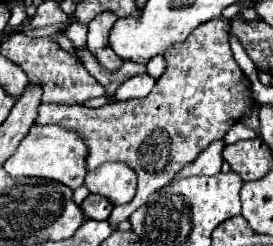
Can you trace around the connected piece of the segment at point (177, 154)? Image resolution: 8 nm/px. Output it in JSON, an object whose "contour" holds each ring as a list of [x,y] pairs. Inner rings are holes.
{"contour":[[[224,17],[206,21],[198,25],[190,37],[182,41],[182,45],[166,49],[166,71],[156,79],[148,97],[112,101],[98,109],[58,103],[44,103],[38,107],[38,125],[62,125],[66,129],[74,129],[82,137],[88,149],[88,169],[120,161],[136,171],[136,197],[130,203],[112,209],[112,225],[128,219],[154,191],[166,187],[186,163],[194,161],[206,145],[222,139],[226,131],[240,121],[244,111],[254,105],[250,81],[232,57],[228,33],[218,29],[218,25],[230,25],[230,21]]]}

